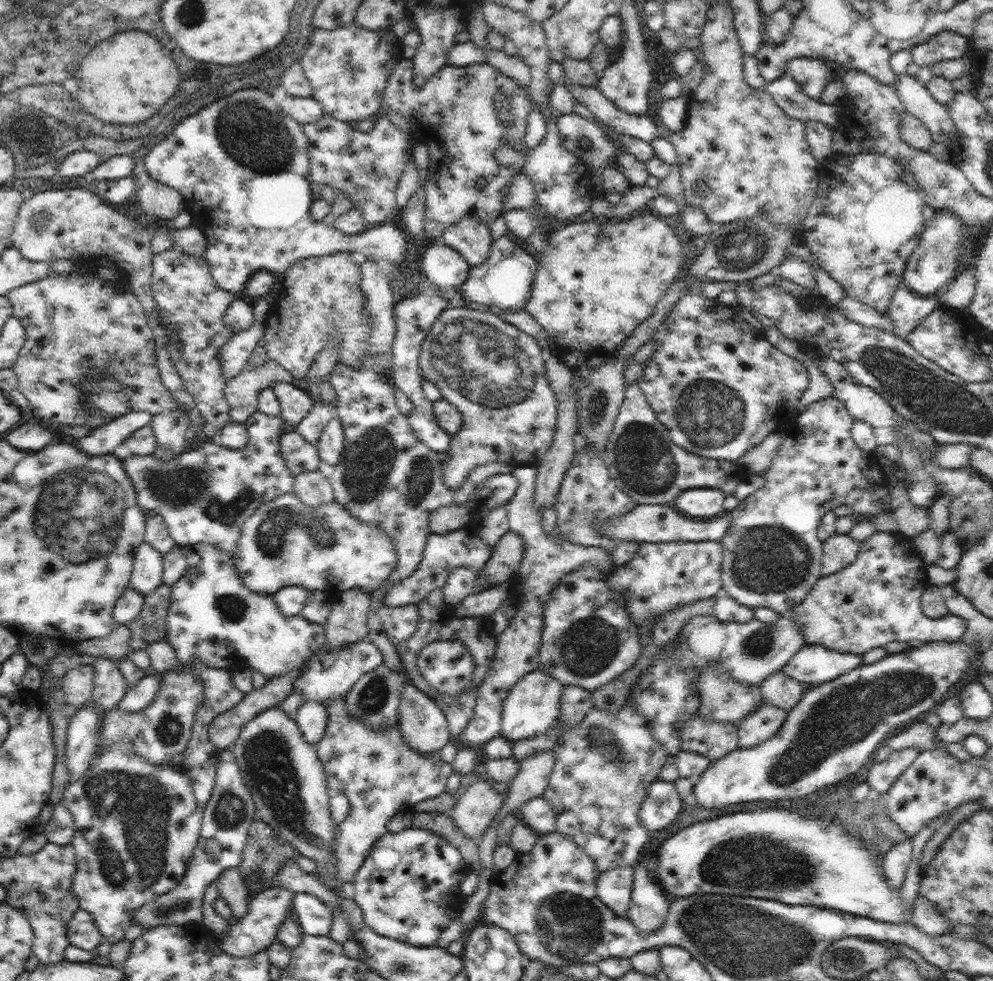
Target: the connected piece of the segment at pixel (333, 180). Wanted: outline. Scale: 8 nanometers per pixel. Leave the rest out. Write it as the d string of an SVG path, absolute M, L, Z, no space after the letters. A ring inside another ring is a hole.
M324 113L316 122L303 125L310 155L310 181L344 191L353 208L362 211L367 229L380 226L397 210L395 192L408 162L413 160L413 138L408 138L386 117L379 114L370 132L361 132L354 124Z

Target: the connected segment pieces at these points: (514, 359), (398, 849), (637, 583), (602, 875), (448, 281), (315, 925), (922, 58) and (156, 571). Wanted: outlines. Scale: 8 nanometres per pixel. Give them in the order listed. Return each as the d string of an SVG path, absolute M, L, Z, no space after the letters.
M447 306L436 319L421 344L419 367L425 385L433 382L441 390L441 396L462 413L462 429L451 437L446 452L448 459L443 467L443 481L447 487L457 489L475 466L496 459L514 467L538 466L552 444L558 424L558 401L549 385L545 356L533 336L490 310L481 312Z
M406 828L400 832L386 832L365 857L356 873L354 901L362 909L366 924L383 937L419 946L436 946L440 934L451 920L458 917L464 896L460 885L472 869L460 851L439 834L424 828Z
M721 541L639 543L639 549L633 554L633 557L623 565L615 566L610 572L609 587L613 588L614 592L619 592L624 599L626 613L630 615L634 625L652 628L656 625L658 617L668 613L669 610L676 610L697 600L714 598L720 592L720 589L723 588L721 583L722 557Z
M617 866L600 872L596 879L597 896L615 913L627 916L633 891L633 866Z
M440 240L430 241L421 256L422 276L439 289L458 289L468 279L472 266L457 250Z
M309 892L294 893L292 914L306 934L326 936L331 931L333 909Z
M942 31L925 43L911 48L913 62L919 67L933 65L935 62L952 60L967 56L970 39L960 33Z
M144 541L136 548L130 585L144 596L163 583L163 554Z

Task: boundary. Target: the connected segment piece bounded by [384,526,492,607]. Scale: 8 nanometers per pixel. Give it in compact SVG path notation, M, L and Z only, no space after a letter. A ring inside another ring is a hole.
M465 526L442 535L431 532L427 536L427 545L416 572L388 588L384 595L385 604L392 607L406 606L408 604L417 605L421 600L427 599L432 590L443 588L450 573L461 566L473 570L477 575L482 572L491 556L492 546L488 546L483 541L479 532L478 530L472 530L472 528L467 530Z

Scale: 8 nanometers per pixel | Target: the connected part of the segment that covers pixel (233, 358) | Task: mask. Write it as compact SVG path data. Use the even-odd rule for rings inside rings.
M265 300L256 301L253 307L254 322L246 330L234 333L232 340L219 350L219 359L223 368L223 375L227 382L234 378L248 364L250 354L258 342L263 338L267 325L267 314L272 305Z

